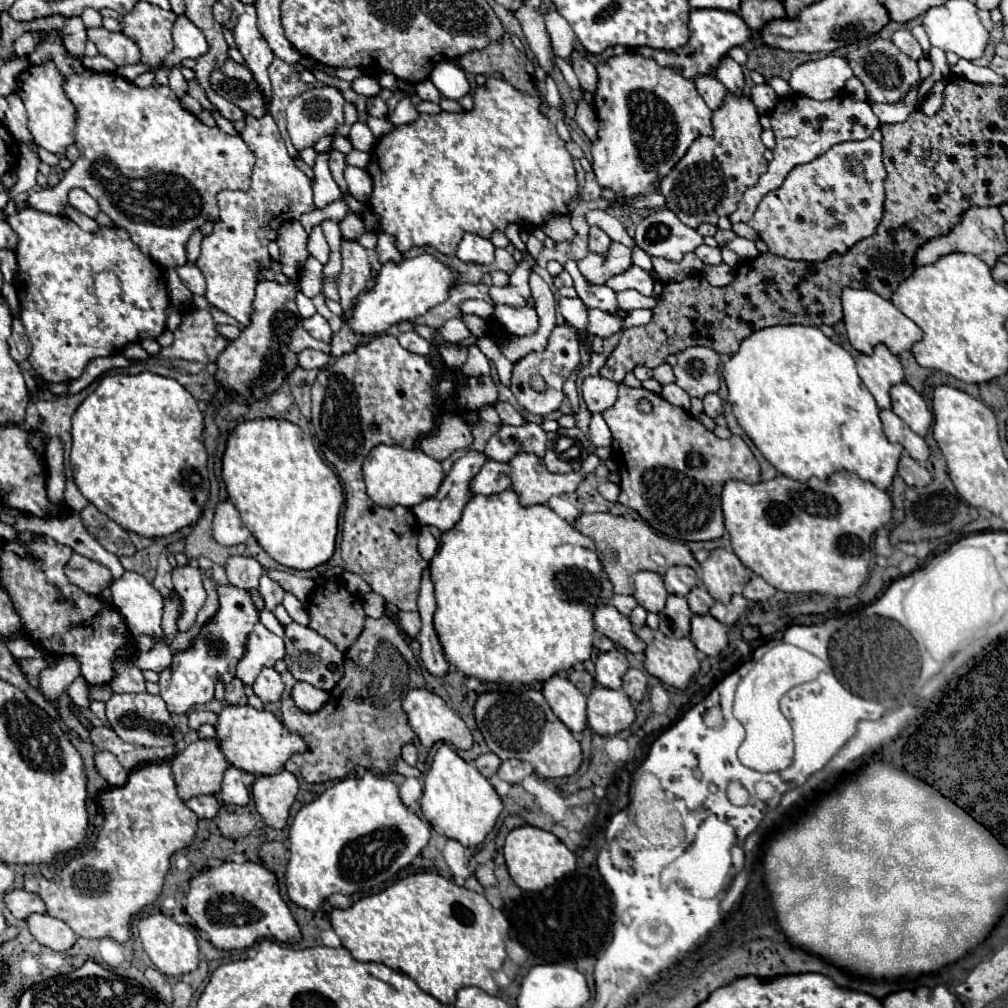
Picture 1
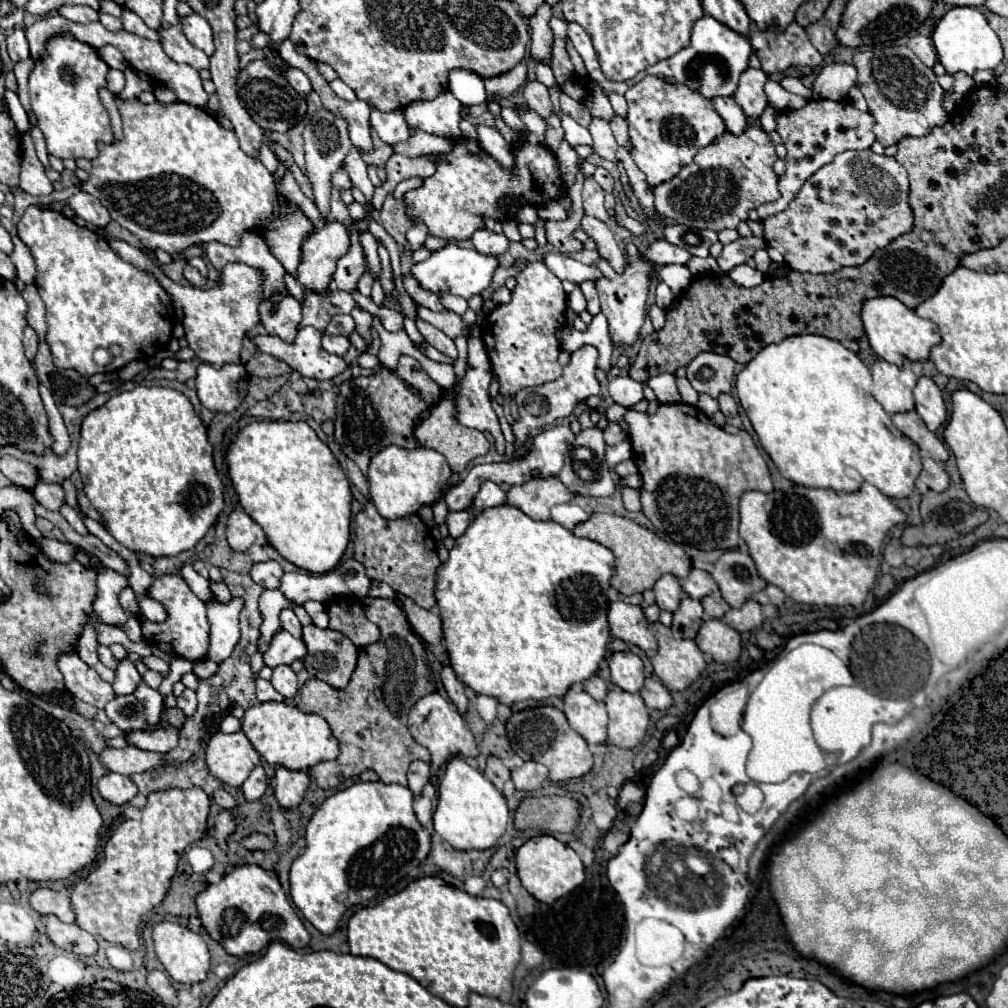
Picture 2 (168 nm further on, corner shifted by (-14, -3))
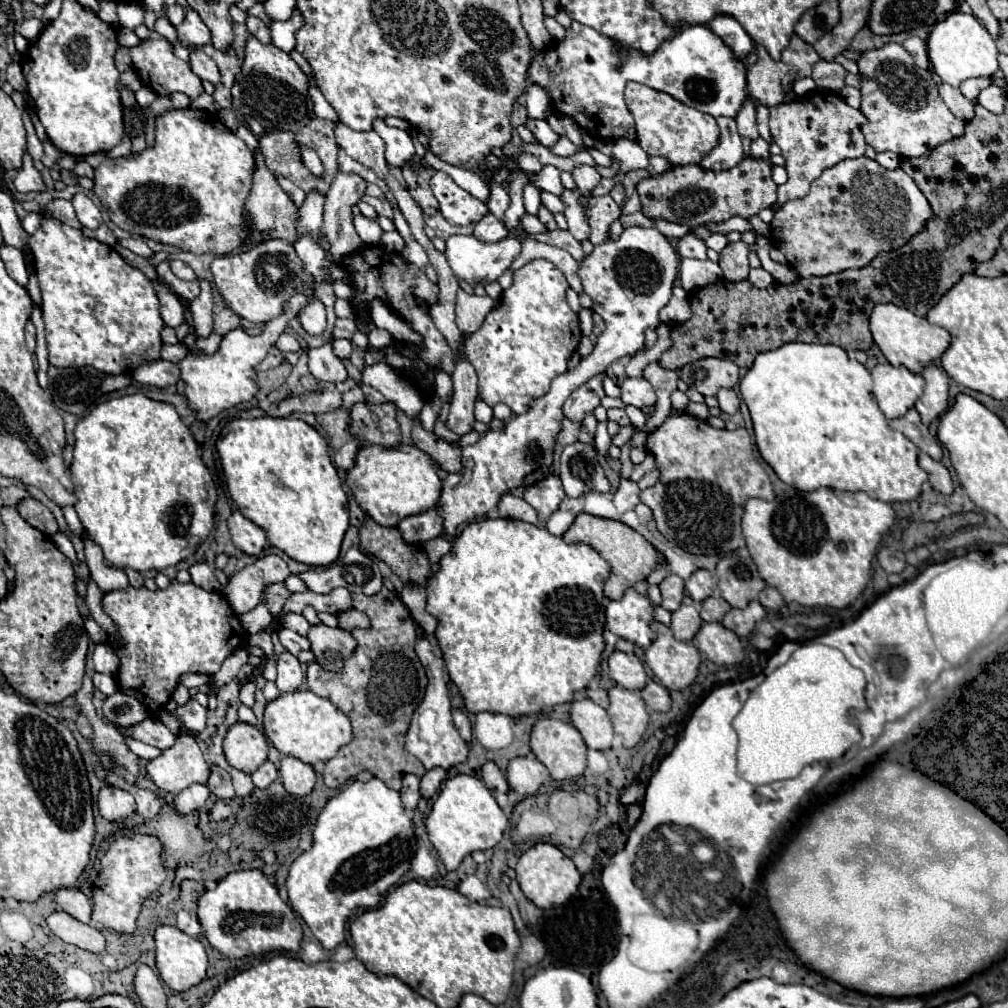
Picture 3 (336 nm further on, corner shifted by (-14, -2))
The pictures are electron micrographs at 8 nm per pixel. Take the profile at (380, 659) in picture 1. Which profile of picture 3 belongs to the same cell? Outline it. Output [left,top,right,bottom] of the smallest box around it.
[307,588,427,790]

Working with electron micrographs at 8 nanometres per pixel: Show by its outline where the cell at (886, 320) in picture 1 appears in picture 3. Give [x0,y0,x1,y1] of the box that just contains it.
[871,304,949,372]

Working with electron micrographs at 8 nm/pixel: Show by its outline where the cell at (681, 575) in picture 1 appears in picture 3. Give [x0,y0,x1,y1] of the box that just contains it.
[685,570,717,600]

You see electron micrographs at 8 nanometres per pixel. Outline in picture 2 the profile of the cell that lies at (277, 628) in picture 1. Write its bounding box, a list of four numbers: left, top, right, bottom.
[279,607,303,637]

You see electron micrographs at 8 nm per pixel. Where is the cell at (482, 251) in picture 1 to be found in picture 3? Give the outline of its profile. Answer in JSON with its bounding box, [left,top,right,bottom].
[473,214,509,242]

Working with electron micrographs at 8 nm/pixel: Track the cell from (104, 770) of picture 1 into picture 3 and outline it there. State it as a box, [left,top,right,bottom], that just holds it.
[97,786,135,822]

